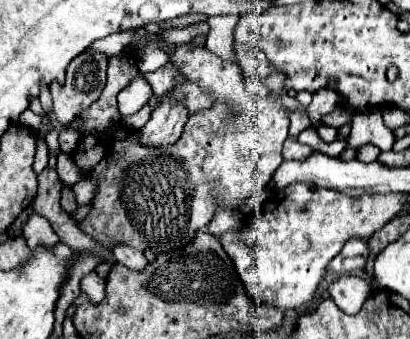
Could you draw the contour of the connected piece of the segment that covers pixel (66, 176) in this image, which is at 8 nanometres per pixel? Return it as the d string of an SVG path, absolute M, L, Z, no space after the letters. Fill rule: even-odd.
M60 152L58 154L58 162L56 162L56 170L58 170L58 176L64 184L68 186L74 186L78 180L84 178L80 166L76 162L72 162L72 156L66 154L66 152Z

